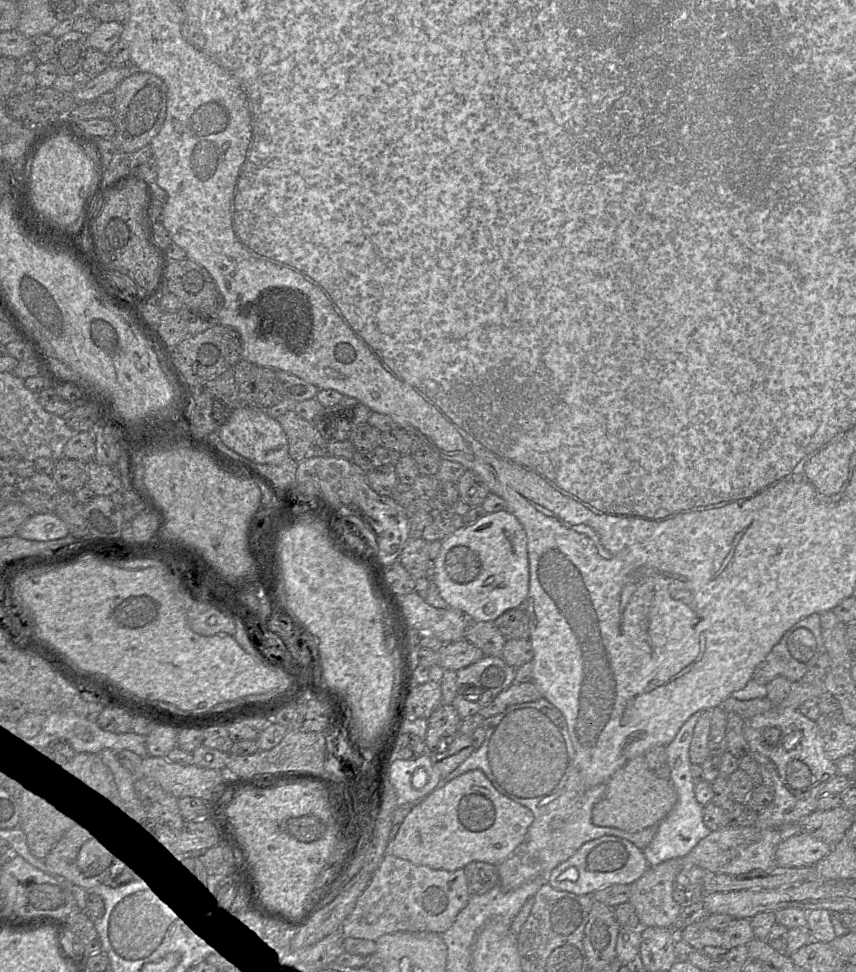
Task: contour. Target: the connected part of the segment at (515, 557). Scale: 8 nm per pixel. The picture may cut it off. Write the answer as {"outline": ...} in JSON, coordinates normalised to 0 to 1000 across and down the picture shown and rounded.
{"outline":[[[585,525],[568,528],[555,538],[541,541],[516,556],[514,568],[504,580],[502,595],[512,604],[515,614],[523,620],[525,624],[540,630],[549,639],[577,639],[590,629],[607,624],[616,615],[618,605],[616,551],[610,539],[598,527]]]}

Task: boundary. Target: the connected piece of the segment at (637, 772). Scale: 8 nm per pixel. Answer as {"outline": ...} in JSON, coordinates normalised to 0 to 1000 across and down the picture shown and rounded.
{"outline":[[[744,778],[724,789],[708,805],[704,820],[693,829],[692,847],[732,856],[745,856],[770,848],[786,833],[791,815],[783,802],[769,800],[758,791],[752,778]]]}

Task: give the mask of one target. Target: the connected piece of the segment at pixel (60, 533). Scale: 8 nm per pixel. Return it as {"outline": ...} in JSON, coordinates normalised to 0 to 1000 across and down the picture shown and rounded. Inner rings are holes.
{"outline":[[[37,529],[21,544],[22,552],[39,557],[58,557],[79,551],[77,539],[64,529]]]}

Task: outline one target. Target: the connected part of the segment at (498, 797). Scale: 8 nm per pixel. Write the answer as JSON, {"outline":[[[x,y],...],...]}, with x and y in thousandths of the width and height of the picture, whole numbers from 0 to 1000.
{"outline":[[[550,792],[525,803],[516,800],[515,808],[480,831],[456,867],[456,879],[487,890],[522,896],[542,894],[551,887],[582,891],[611,869],[623,845],[619,832],[585,817],[563,793]]]}

